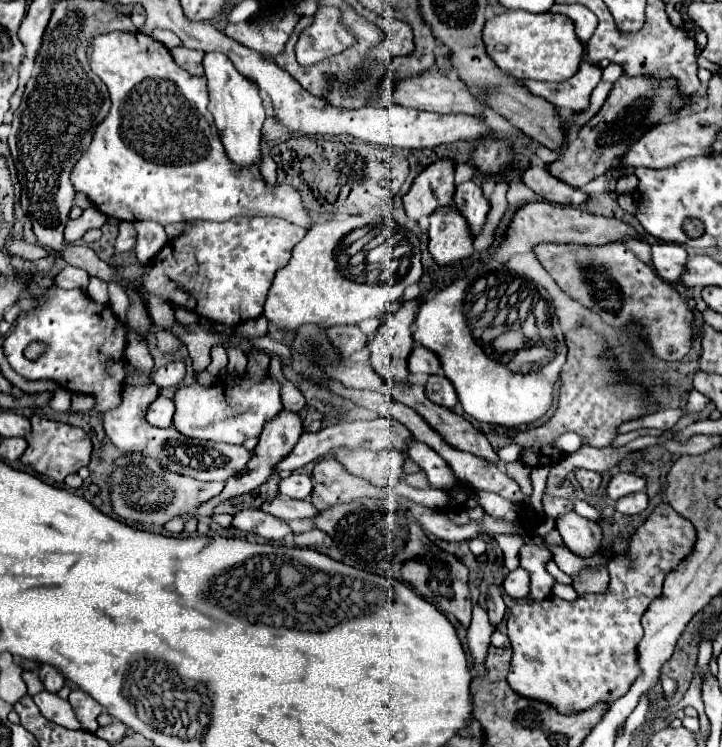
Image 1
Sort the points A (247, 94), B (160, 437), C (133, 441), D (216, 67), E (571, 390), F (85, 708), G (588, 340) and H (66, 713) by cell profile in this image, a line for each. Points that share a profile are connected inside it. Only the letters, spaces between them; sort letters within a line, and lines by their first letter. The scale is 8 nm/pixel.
A D
B C
E G
F
H

